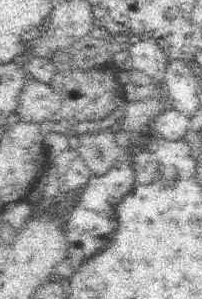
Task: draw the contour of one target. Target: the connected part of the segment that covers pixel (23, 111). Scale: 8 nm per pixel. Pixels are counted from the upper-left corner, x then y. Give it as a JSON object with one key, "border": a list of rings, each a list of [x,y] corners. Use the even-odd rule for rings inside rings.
{"border":[[[29,76],[19,96],[16,113],[22,121],[38,122],[40,118],[50,115],[57,103],[55,99],[56,91],[50,84],[39,83]]]}

